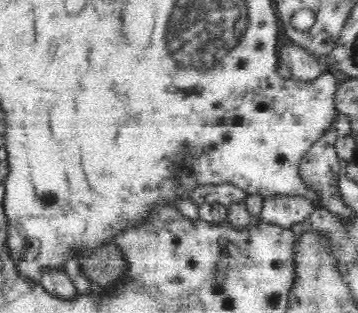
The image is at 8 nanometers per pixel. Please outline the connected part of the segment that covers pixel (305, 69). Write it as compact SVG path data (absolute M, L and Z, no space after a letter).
M288 41L281 48L279 61L289 66L293 81L305 84L315 82L327 72L318 57Z

